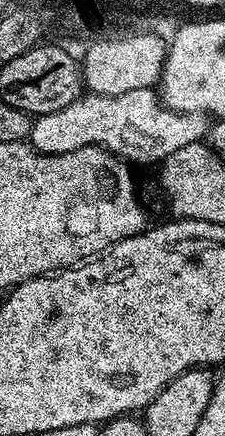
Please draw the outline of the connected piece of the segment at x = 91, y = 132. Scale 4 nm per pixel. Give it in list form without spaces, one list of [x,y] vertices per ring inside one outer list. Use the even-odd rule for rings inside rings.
[[[146,87],[145,89],[133,89],[133,93],[121,93],[120,95],[83,93],[72,104],[66,105],[65,109],[38,116],[31,124],[29,143],[42,155],[73,153],[82,147],[103,147],[131,165],[136,165],[135,163],[159,165],[168,155],[177,153],[177,149],[185,149],[185,145],[200,142],[208,134],[208,130],[209,123],[204,116],[168,111],[163,106],[162,98],[152,88]]]

